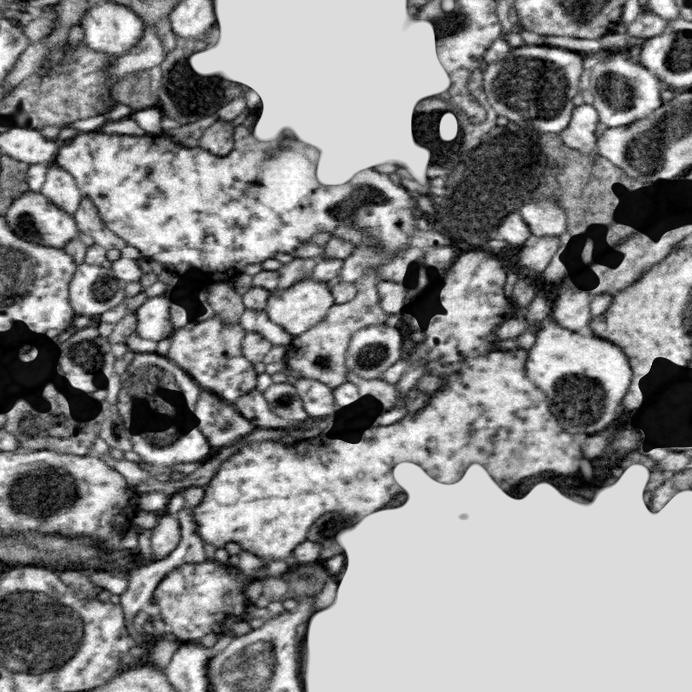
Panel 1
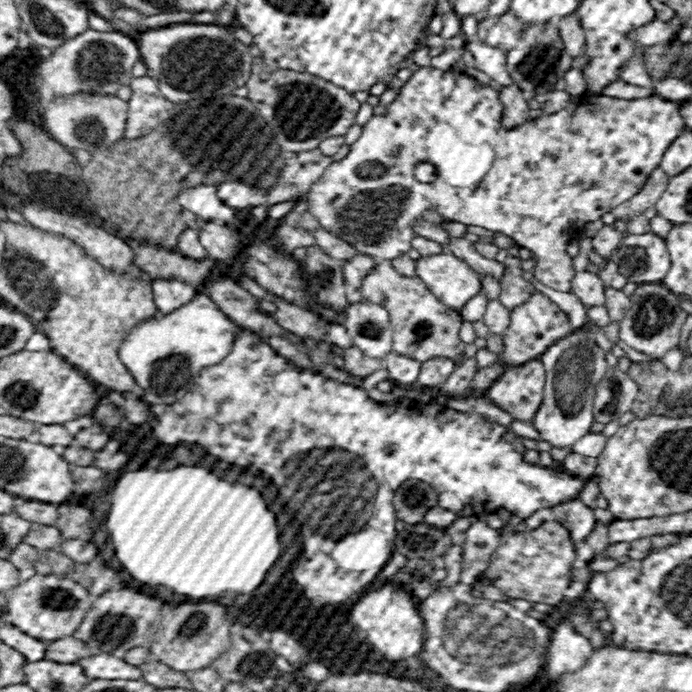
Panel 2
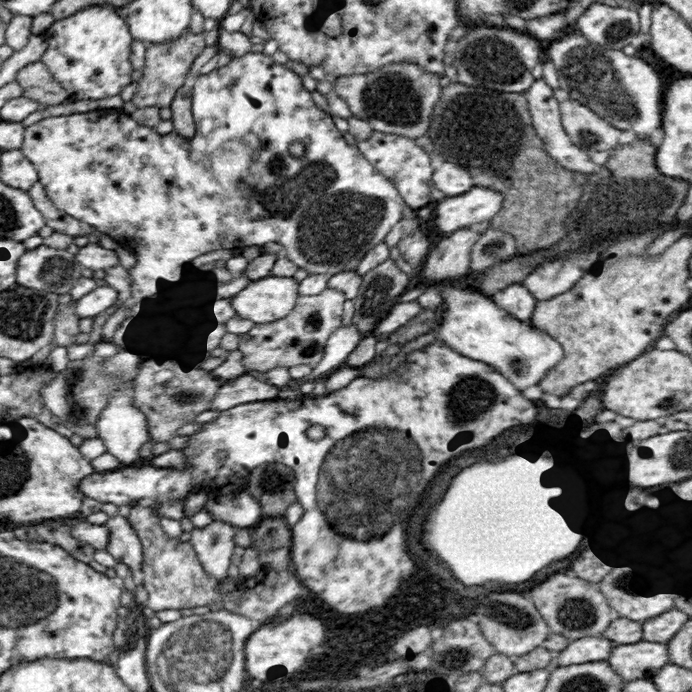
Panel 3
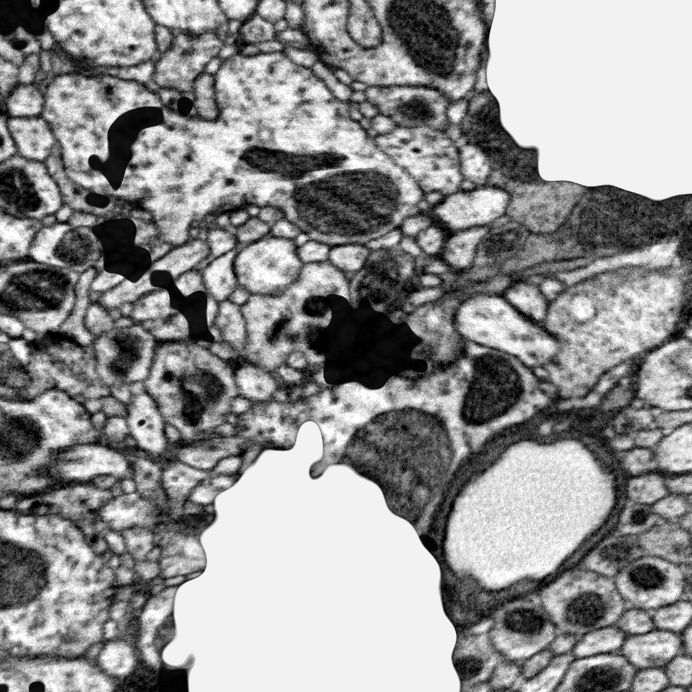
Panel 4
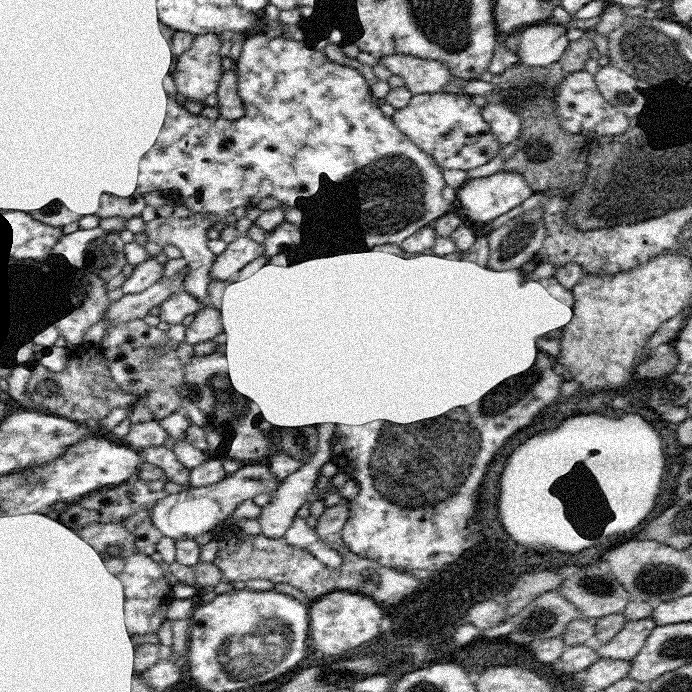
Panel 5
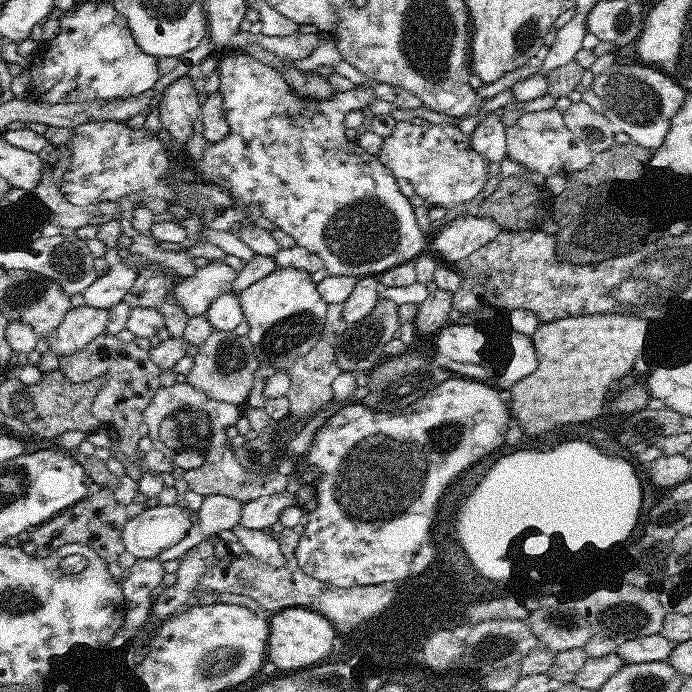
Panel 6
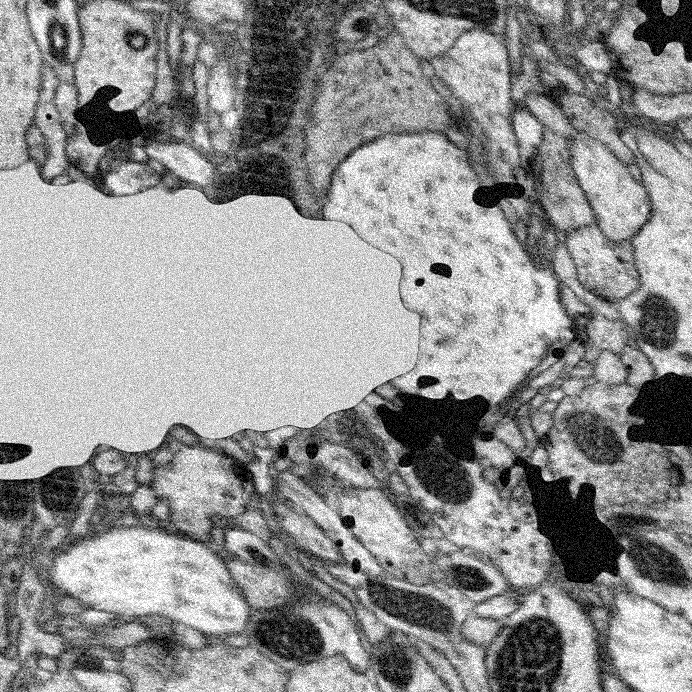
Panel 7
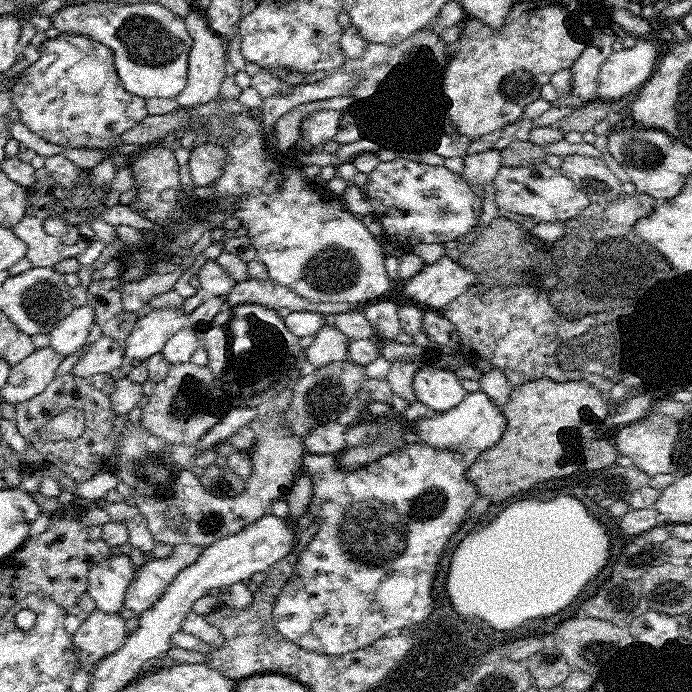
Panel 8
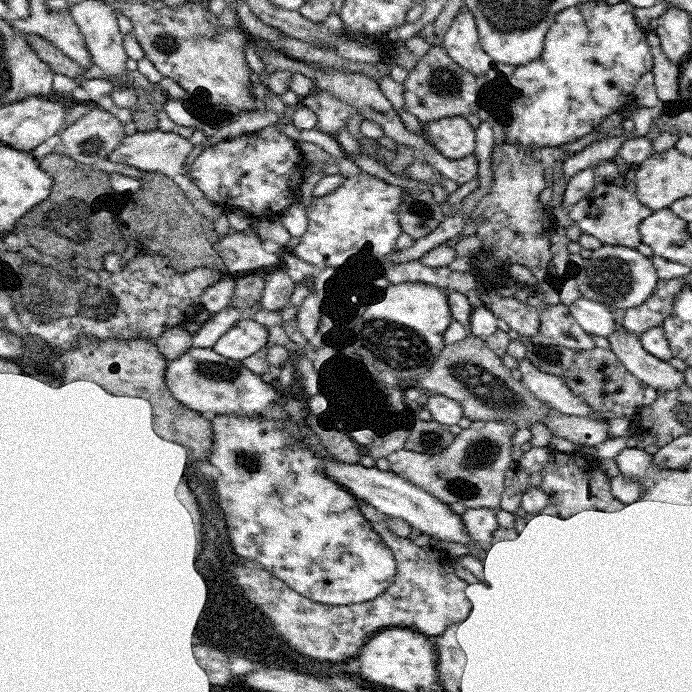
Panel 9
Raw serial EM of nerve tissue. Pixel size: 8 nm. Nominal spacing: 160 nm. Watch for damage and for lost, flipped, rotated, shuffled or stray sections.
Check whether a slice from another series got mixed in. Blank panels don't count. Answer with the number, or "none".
7

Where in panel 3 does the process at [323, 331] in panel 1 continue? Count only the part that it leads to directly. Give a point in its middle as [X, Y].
[295, 340]

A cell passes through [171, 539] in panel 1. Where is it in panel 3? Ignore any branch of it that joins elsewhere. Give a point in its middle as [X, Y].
[125, 546]

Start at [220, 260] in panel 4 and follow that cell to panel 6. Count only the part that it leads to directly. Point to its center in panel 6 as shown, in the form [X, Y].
[226, 312]

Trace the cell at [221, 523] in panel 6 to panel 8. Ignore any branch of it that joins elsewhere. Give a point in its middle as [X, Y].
[151, 581]

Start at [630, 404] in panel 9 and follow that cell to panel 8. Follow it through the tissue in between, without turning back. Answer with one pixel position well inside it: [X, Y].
[81, 460]

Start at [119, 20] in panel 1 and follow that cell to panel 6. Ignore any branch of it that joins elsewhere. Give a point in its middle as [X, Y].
[93, 58]

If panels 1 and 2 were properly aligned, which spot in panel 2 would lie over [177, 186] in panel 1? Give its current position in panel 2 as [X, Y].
[564, 153]

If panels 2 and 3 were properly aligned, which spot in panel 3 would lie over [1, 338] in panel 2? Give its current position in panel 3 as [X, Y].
[689, 339]

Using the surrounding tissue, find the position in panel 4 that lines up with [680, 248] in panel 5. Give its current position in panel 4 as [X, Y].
[654, 286]

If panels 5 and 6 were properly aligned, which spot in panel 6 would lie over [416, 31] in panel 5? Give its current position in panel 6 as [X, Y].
[400, 62]

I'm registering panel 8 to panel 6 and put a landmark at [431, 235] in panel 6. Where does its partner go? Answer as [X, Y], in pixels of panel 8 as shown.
[406, 270]

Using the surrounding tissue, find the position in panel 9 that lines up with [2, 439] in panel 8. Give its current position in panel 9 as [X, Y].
[654, 403]

